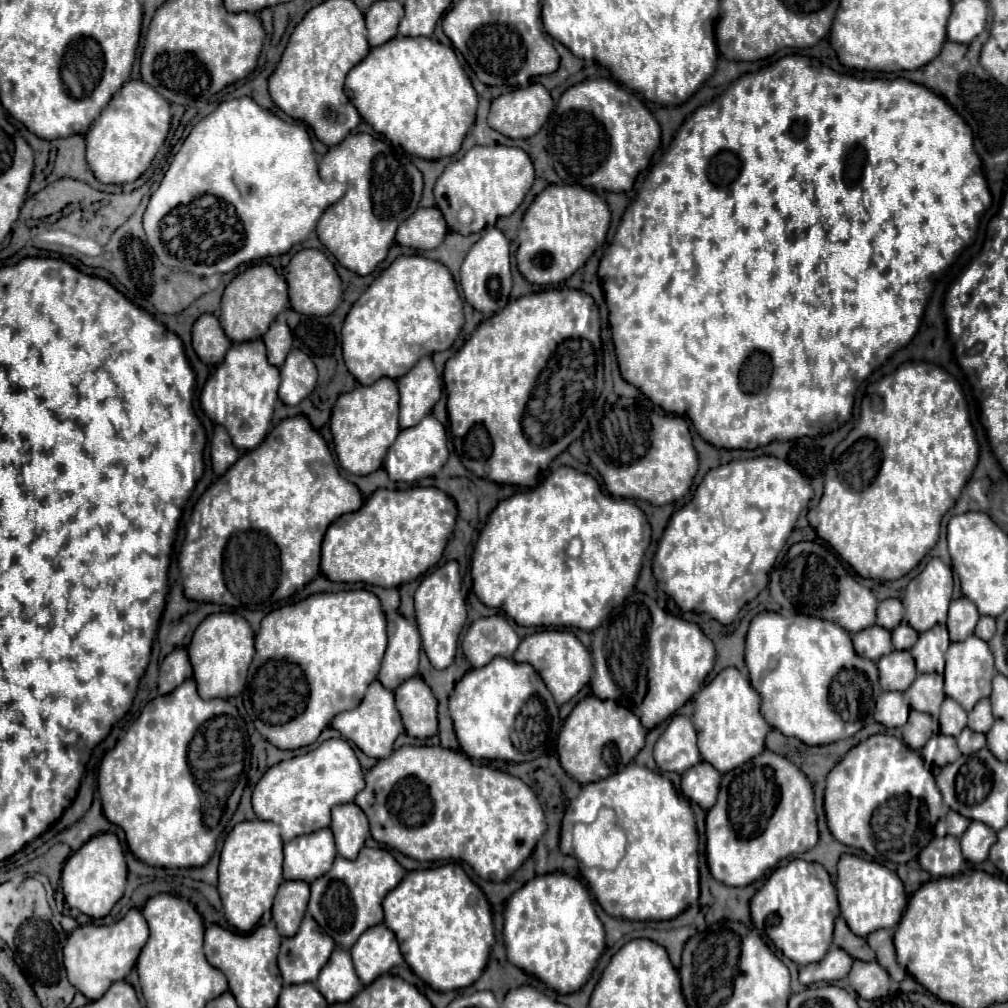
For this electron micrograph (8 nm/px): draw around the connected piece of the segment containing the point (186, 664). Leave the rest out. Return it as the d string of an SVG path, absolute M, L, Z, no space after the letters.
M176 648L160 664L158 692L168 694L170 690L180 686L190 676L192 676L192 666L190 666L190 660L188 660L188 652L184 648Z

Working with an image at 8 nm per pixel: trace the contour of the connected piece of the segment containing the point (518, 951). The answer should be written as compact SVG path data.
M562 872L536 876L508 898L504 944L514 966L538 976L548 988L562 994L582 988L606 946L604 928L588 890L580 880Z

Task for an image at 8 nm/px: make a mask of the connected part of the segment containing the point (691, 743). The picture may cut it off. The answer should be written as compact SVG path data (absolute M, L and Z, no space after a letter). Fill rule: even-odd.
M674 716L654 746L654 760L664 772L686 772L698 764L700 752L696 744L696 730L686 716Z

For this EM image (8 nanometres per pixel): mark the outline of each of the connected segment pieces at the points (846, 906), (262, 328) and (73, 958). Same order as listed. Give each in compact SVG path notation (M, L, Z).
M854 854L840 856L836 890L838 890L840 912L842 912L848 928L856 936L868 936L874 930L896 926L900 922L900 916L908 902L902 880L898 878L896 872L888 870L886 866L882 866L878 862L872 862L872 860L854 856Z
M256 264L246 272L238 274L222 294L222 314L220 324L232 342L246 342L252 338L262 338L270 322L288 306L288 286L286 280L270 266Z
M130 910L120 922L114 922L110 926L96 924L78 926L68 936L68 942L64 946L64 966L70 984L76 990L80 990L88 1000L98 1000L110 988L112 982L124 980L128 976L146 940L148 924L142 918L140 910Z

